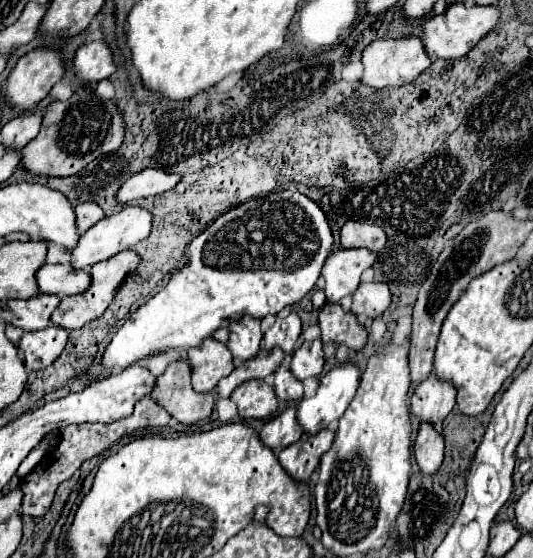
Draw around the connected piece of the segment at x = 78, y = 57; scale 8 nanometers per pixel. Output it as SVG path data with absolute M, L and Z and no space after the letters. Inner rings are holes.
M93 41L81 45L75 51L71 61L71 69L79 83L97 83L109 79L115 71L115 63L111 59L111 51L103 41Z

